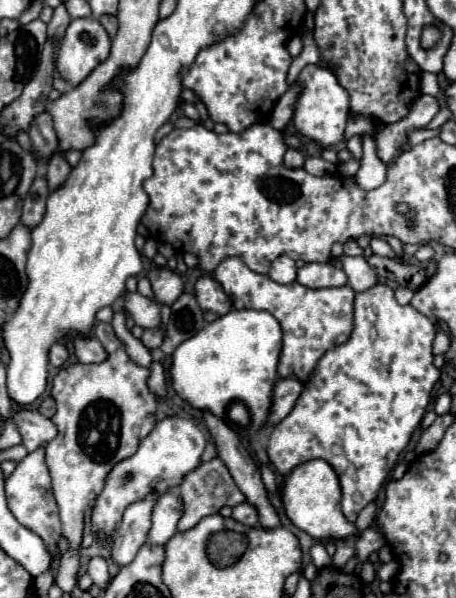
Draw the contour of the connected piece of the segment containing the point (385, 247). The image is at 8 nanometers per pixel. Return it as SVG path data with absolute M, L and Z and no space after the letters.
M373 237L369 247L373 249L375 255L383 255L383 257L393 257L393 249L389 247L389 243L383 237Z

